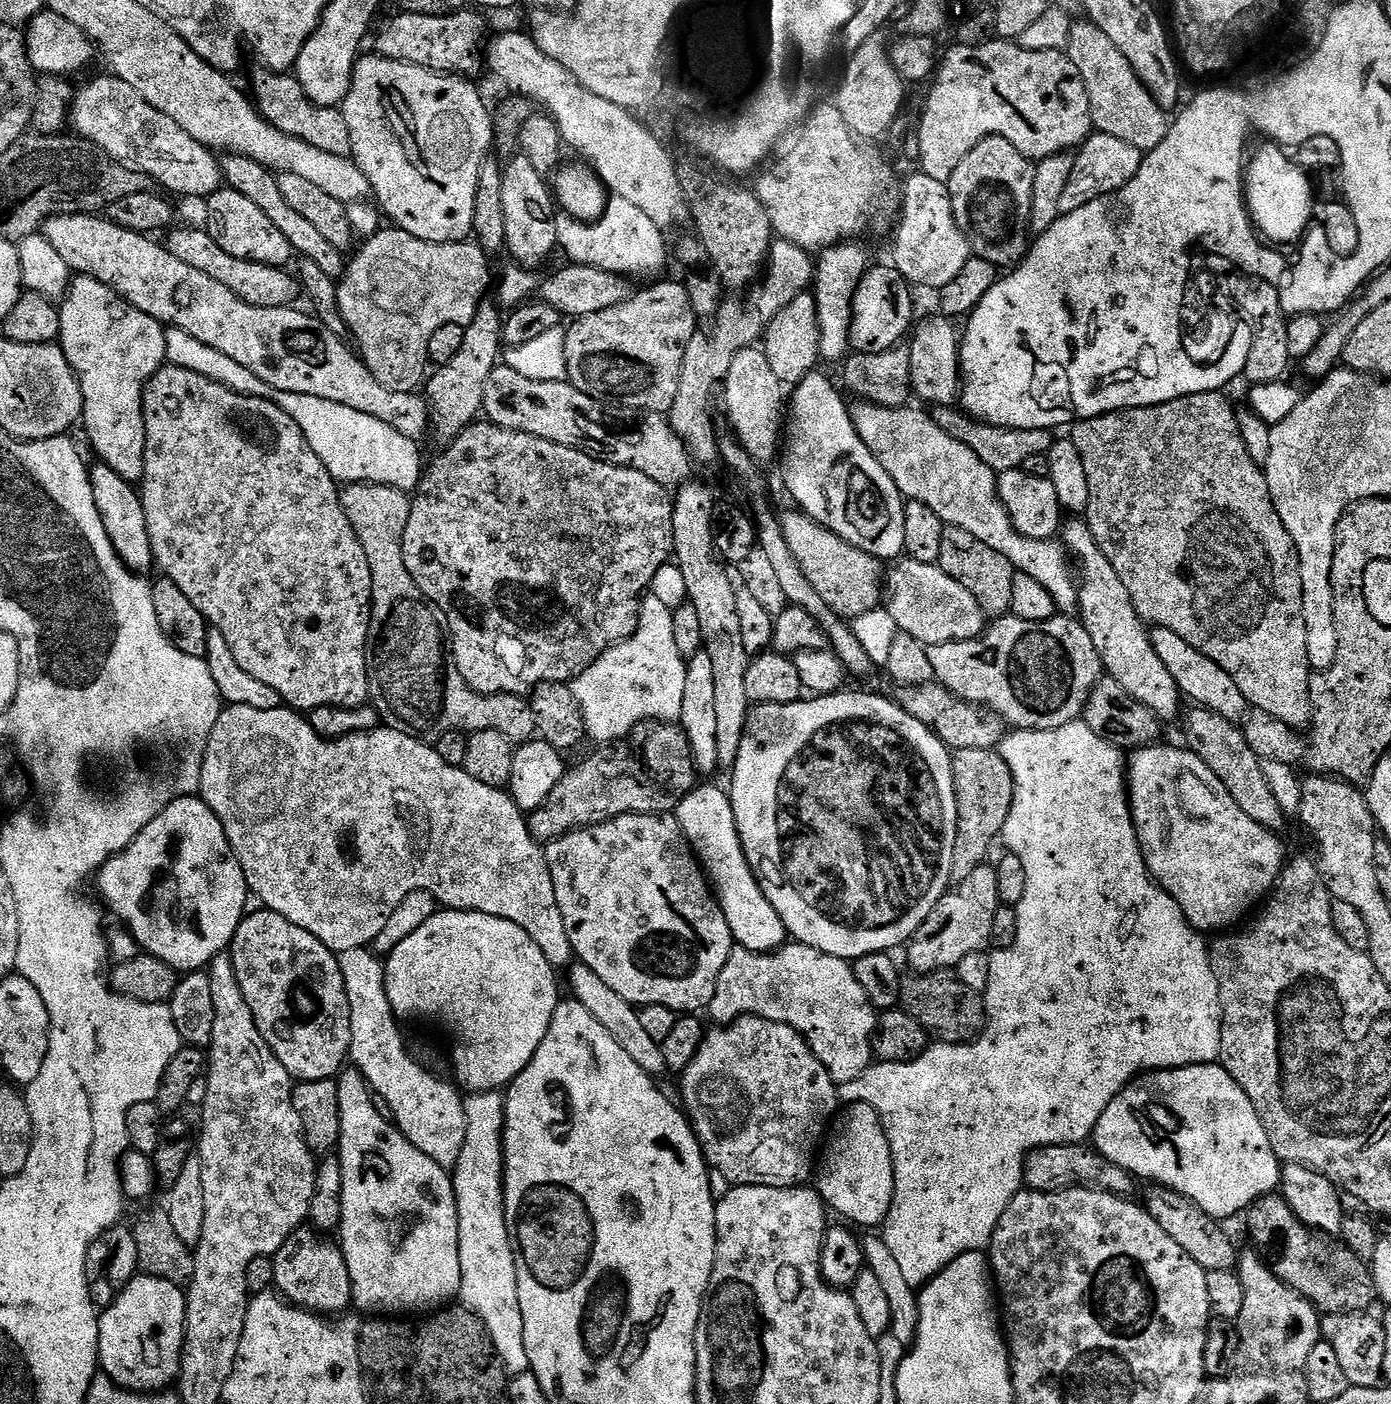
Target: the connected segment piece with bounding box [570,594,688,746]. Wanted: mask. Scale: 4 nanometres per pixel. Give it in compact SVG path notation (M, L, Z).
M651 594L645 595L640 602L638 630L628 640L606 649L582 674L571 681L570 687L578 706L582 710L584 731L587 739L597 740L597 745L614 744L624 739L634 726L644 720L679 721L682 714L682 697L686 691L686 657L678 654L678 645L674 642L673 609L667 608Z

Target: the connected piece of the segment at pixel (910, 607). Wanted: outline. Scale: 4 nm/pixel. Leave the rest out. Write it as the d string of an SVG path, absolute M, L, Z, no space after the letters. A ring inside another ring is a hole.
M907 558L893 563L886 576L886 607L899 631L926 645L975 640L983 637L986 627L984 611L974 594L954 582L939 564L923 564Z

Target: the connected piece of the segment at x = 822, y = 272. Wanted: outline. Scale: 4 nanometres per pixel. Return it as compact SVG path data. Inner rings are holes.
M860 242L835 244L834 247L823 249L819 253L814 264L814 295L818 306L821 361L837 360L840 362L849 355L854 294L858 288L858 282L869 267L868 252L860 245Z

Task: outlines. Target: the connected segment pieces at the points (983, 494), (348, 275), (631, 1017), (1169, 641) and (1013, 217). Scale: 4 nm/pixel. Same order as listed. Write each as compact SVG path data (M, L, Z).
M856 402L850 408L856 433L866 442L870 454L882 462L882 470L894 478L900 495L930 506L945 526L967 530L974 538L986 542L986 546L998 550L1017 572L1030 574L1030 578L1035 578L1054 598L1057 613L1075 613L1080 606L1080 590L1068 549L1056 538L1039 540L1018 534L1006 506L1000 501L996 485L998 473L986 466L970 446L958 442L958 438L950 438L923 407L912 407L883 408Z
M395 226L381 227L361 244L364 245L353 260L351 257L347 261L344 275L338 281L336 293L340 313L348 324L351 339L356 339L358 355L370 374L374 374L386 390L415 393L419 389L416 387L425 383L430 368L430 334L447 324L470 323L480 308L484 284L492 280L489 253L475 242L439 244L419 240L414 234L406 234L406 230Z
M573 963L567 969L566 975L575 1000L586 1006L586 1010L590 1010L590 1014L594 1014L594 1018L598 1018L598 1022L602 1022L606 1030L610 1030L610 1038L614 1038L614 1042L618 1042L618 1046L622 1046L622 1050L626 1050L626 1054L630 1054L630 1058L634 1058L634 1062L638 1062L638 1066L642 1066L648 1076L660 1078L660 1075L668 1072L663 1047L656 1044L654 1038L649 1038L633 1004L626 1002L622 994L614 994L614 990L610 990L610 986L606 986L606 982L602 982L602 978L598 978L598 974L590 970L590 966Z
M1152 628L1151 634L1154 650L1158 650L1158 658L1162 658L1166 670L1170 670L1174 682L1178 682L1181 693L1187 699L1189 696L1193 705L1214 710L1214 714L1222 714L1222 718L1227 720L1243 721L1250 711L1248 699L1244 697L1242 690L1238 690L1234 678L1230 678L1230 674L1226 674L1226 670L1222 670L1222 666L1218 666L1218 662L1206 658L1206 654L1194 650L1194 646L1190 646L1190 642L1178 638L1178 634L1174 634L1170 630Z
M987 136L978 142L978 146L974 146L974 150L966 154L966 158L962 158L962 162L958 162L958 170L954 170L947 186L954 218L972 246L972 255L996 265L1000 270L1011 269L1028 255L1034 198L1033 161L1014 150L1014 146L1006 142L1006 138Z

